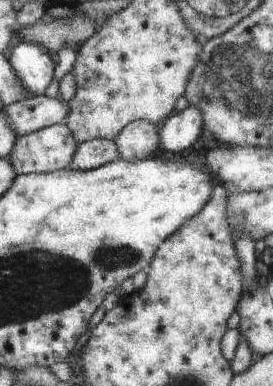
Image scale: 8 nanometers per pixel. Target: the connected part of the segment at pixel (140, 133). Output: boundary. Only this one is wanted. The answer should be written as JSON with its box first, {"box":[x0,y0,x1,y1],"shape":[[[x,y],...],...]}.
{"box":[114,120,159,162],"shape":[[[136,120],[114,138],[120,158],[127,162],[137,162],[149,158],[159,146],[157,124],[148,120]]]}

